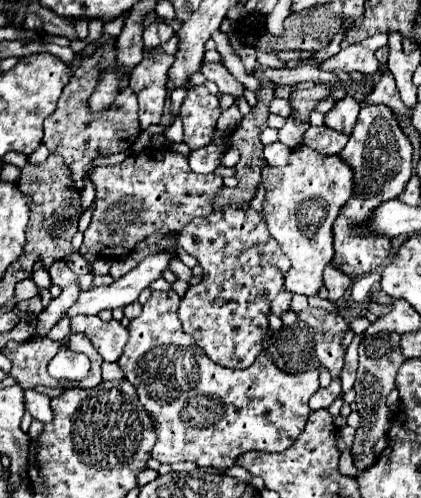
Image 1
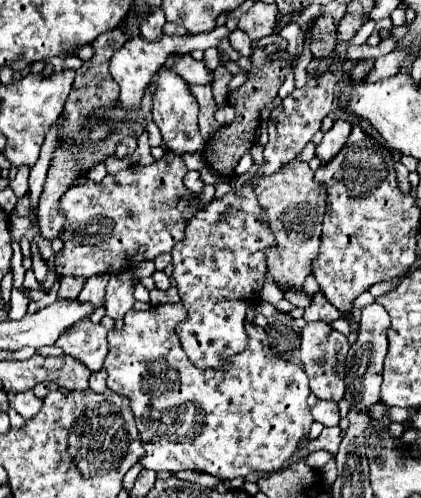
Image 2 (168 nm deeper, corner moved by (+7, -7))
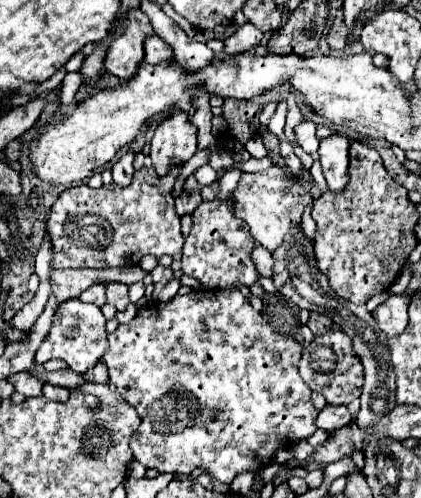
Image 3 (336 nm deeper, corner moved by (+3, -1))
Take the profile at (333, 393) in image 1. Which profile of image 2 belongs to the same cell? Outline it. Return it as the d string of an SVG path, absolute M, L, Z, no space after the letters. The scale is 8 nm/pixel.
M319 401L311 407L313 419L321 421L323 425L339 425L339 407L335 401Z

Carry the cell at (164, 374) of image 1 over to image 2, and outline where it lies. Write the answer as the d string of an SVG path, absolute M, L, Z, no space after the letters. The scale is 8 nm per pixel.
M183 303L153 305L147 311L131 309L123 319L123 329L109 331L109 353L105 359L105 369L109 373L107 387L119 395L129 397L131 401L131 411L135 415L135 423L145 447L141 465L145 469L173 473L183 469L197 469L219 479L235 479L247 477L253 471L281 469L283 463L295 453L297 439L307 435L313 425L313 417L309 415L307 405L311 389L299 361L299 343L289 343L287 347L285 341L275 339L271 347L265 329L247 321L249 347L237 355L229 367L197 369L183 353L175 333L175 327L183 317Z

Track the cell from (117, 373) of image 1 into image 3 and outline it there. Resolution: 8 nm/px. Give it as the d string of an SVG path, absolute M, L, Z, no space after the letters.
M99 361L93 369L89 369L89 373L85 373L83 375L87 381L91 381L91 383L107 383L109 381L109 375L107 375L107 369L105 369L105 365Z

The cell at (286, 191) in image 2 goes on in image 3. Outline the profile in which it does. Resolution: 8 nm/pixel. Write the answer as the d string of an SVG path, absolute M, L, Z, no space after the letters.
M269 167L257 173L241 173L237 189L233 191L233 213L249 225L249 233L265 249L275 251L281 245L285 233L293 229L295 223L301 223L301 215L309 205L311 195L301 193L301 187L287 189L285 173L279 167Z

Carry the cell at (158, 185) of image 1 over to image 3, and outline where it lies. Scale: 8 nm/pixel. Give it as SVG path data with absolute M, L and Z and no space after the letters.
M153 167L135 171L133 183L127 189L111 187L91 189L87 185L63 191L47 219L47 237L53 247L53 269L79 267L125 267L137 265L141 257L173 255L183 249L181 223L175 213L171 189L181 169L173 169L169 177L157 177Z

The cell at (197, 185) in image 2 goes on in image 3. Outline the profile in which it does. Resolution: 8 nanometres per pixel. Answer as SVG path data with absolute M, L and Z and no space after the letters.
M193 175L187 179L187 187L191 189L191 193L183 193L181 197L175 199L175 213L177 213L177 217L183 217L183 215L187 215L187 213L191 215L193 209L201 203L199 183L197 183L197 179L195 179Z

